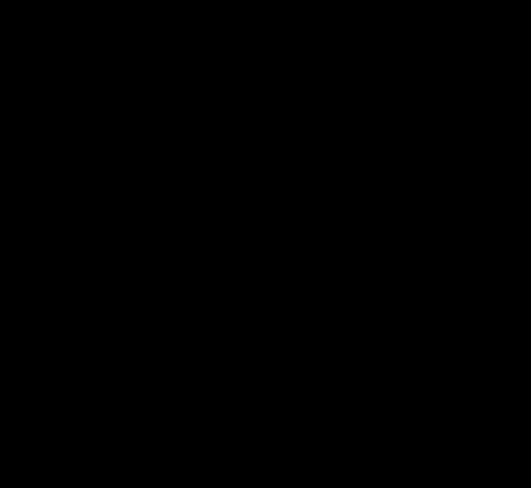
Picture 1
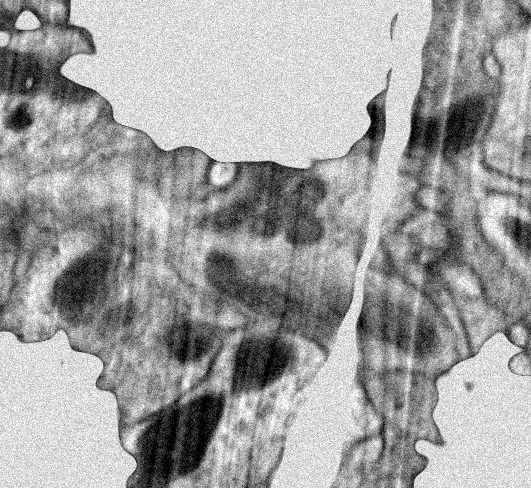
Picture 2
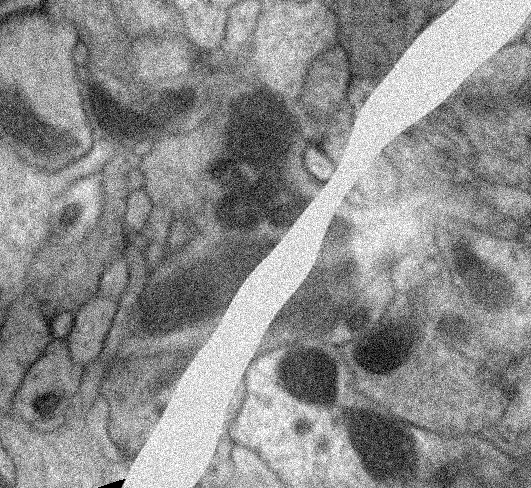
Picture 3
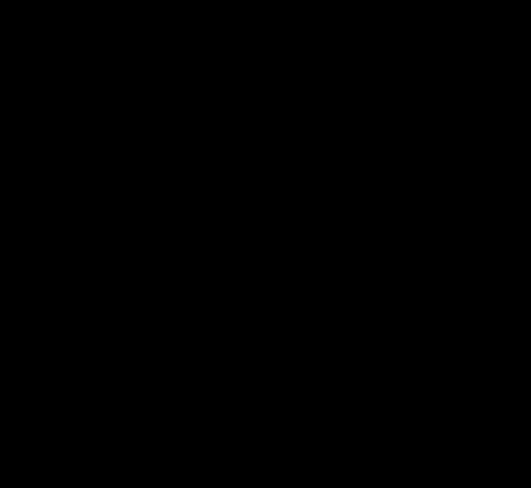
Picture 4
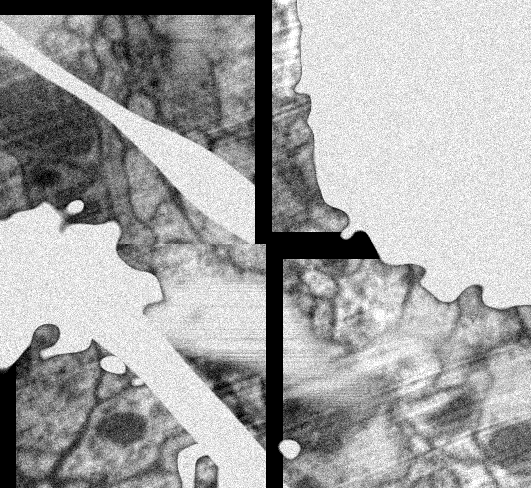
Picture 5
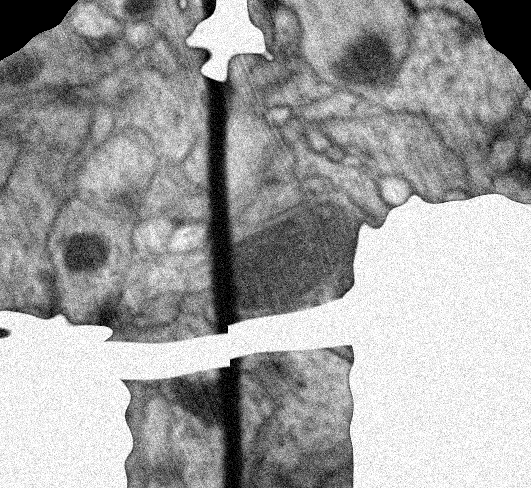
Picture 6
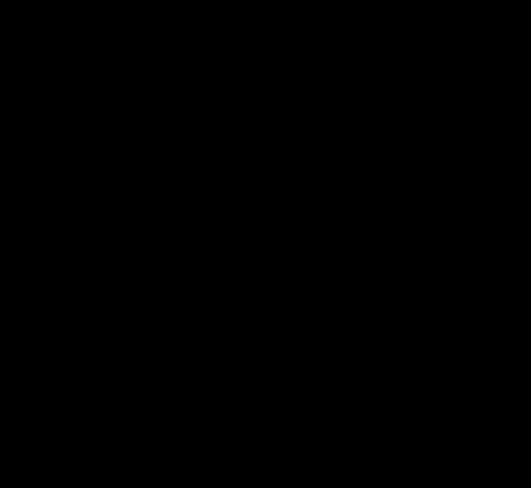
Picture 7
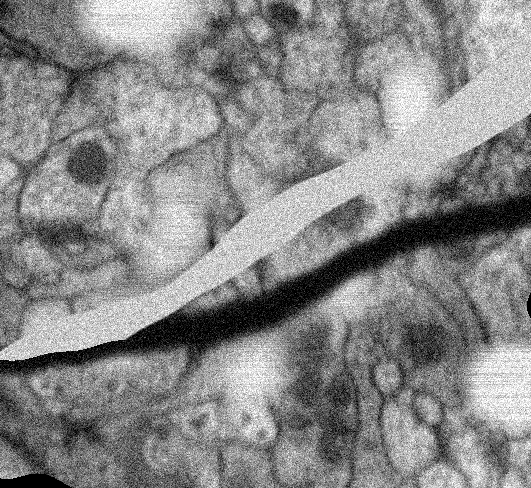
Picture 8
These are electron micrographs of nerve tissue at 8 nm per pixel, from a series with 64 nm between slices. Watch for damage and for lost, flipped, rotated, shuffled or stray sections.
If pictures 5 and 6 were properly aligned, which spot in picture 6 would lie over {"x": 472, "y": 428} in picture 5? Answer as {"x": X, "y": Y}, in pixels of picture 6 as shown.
{"x": 310, "y": 73}

